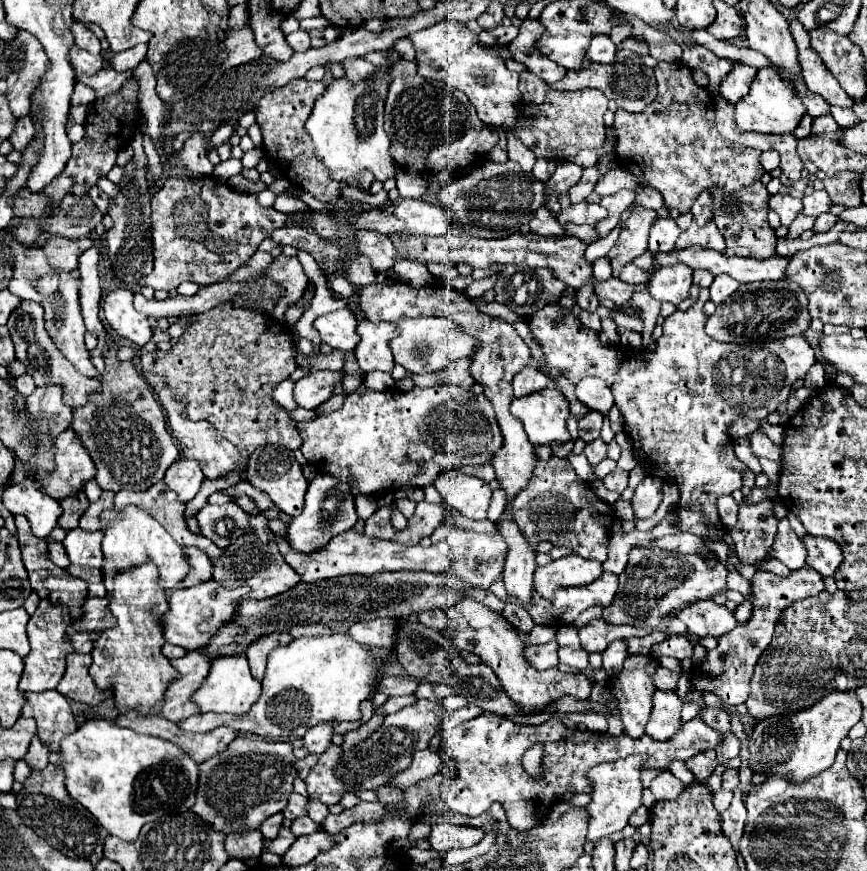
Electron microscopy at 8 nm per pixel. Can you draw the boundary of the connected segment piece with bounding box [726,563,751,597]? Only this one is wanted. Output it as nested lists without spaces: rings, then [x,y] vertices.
[[[729,563],[726,564],[727,569],[727,588],[739,591],[744,597],[751,592],[751,584],[743,578],[735,567]]]

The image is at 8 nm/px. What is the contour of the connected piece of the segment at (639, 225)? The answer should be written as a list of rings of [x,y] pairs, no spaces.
[[[635,209],[627,221],[621,223],[621,233],[615,243],[615,247],[607,253],[611,265],[613,265],[613,277],[619,277],[621,269],[631,263],[635,257],[643,255],[647,251],[647,239],[649,229],[653,221],[657,219],[657,213],[653,209]]]

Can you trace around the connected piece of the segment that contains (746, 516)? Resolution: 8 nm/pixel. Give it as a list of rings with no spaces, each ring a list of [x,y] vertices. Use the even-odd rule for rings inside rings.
[[[767,499],[757,505],[741,503],[737,523],[729,531],[737,549],[737,557],[751,565],[765,557],[767,549],[773,545],[775,533],[777,521],[773,517],[773,503]]]

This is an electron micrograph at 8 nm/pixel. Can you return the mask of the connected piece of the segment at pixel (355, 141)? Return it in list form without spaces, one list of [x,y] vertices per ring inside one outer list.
[[[391,65],[381,67],[379,73],[361,81],[349,83],[349,79],[331,79],[325,95],[317,99],[309,119],[307,131],[313,139],[315,153],[321,157],[325,167],[331,169],[331,177],[345,181],[349,185],[359,183],[359,173],[369,169],[377,181],[387,181],[395,177],[397,165],[389,157],[389,137],[383,129],[383,105],[389,91],[389,71]]]

